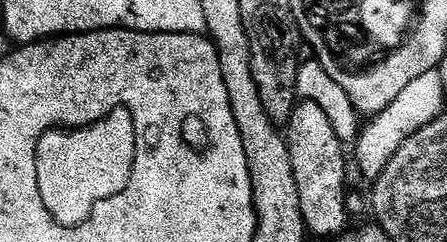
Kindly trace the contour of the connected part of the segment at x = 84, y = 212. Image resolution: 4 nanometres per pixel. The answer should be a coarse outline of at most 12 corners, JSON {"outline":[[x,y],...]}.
{"outline":[[133,115],[51,130],[38,187],[62,226],[114,201],[135,170]]}

